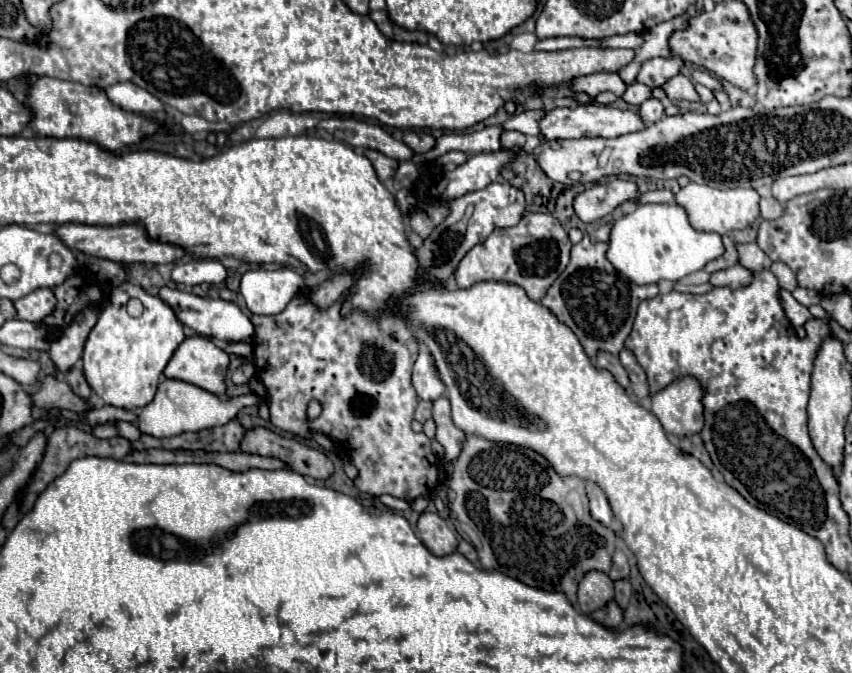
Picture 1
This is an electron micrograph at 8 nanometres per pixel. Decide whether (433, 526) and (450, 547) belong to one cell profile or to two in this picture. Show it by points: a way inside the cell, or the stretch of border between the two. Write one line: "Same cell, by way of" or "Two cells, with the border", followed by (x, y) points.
Same cell, by way of (443, 535)

